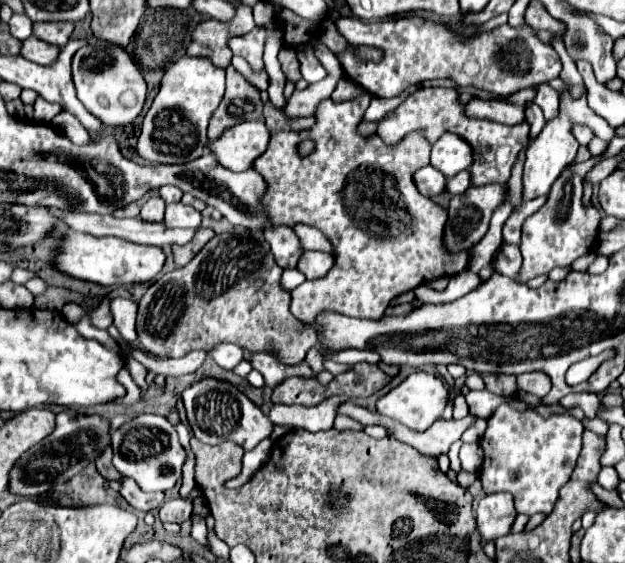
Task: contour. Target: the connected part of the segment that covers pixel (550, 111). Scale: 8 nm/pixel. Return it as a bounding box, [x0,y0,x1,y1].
[534,83,558,121]

